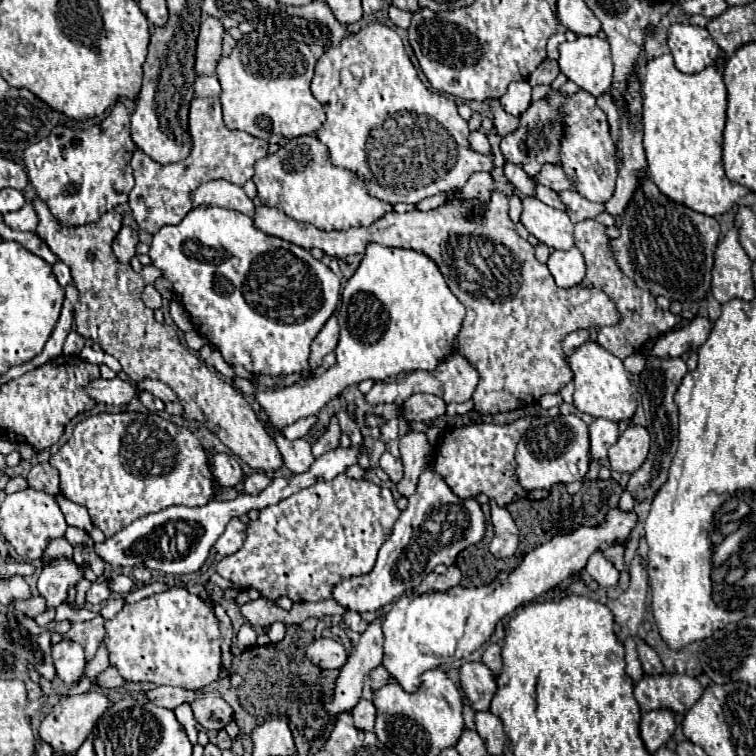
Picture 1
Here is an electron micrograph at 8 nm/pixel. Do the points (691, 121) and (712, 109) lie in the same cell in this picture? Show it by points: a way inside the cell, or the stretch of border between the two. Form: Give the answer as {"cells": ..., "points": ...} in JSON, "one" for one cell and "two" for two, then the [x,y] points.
{"cells":"one","points":[[703,119]]}

